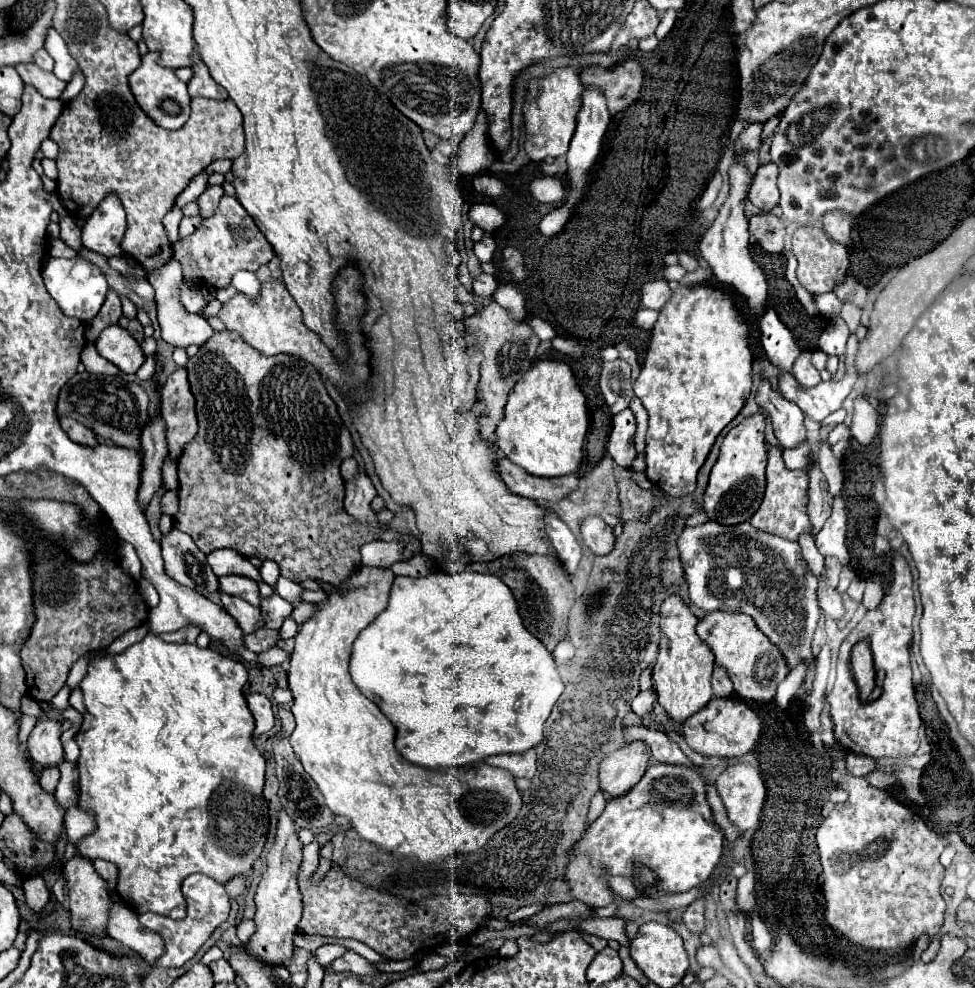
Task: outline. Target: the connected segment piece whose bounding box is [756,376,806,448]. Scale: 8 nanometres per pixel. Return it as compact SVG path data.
M760 376L756 388L756 404L770 418L782 448L794 448L796 444L806 440L802 410L794 402L786 400L780 392L776 392L764 376Z

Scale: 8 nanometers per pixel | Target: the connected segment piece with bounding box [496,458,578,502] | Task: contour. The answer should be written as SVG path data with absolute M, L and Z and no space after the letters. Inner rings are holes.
M498 458L496 462L498 474L502 482L508 486L510 492L530 498L530 500L552 500L558 502L564 496L568 496L570 490L578 486L578 478L574 474L570 476L558 476L558 478L540 478L532 476L508 458Z

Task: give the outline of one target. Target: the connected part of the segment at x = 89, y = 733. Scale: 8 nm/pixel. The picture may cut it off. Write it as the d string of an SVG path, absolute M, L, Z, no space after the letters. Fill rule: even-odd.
M146 634L142 642L130 646L122 654L94 658L88 666L86 678L80 682L86 714L84 714L84 724L80 732L76 734L76 742L80 746L80 758L76 762L78 772L80 772L78 806L94 814L96 830L78 842L78 852L88 858L102 858L102 860L116 864L118 868L116 892L122 898L122 902L126 902L136 914L158 912L162 916L180 920L186 916L186 902L180 890L182 880L186 876L190 876L192 872L202 872L214 878L216 882L226 884L230 878L250 870L252 864L262 854L262 848L266 844L266 834L268 834L268 806L262 796L266 762L264 762L264 756L256 750L252 742L254 718L248 710L244 692L242 692L246 680L248 680L248 672L244 664L238 660L222 656L210 648L200 648L196 644L188 644L188 642L168 644L156 634Z

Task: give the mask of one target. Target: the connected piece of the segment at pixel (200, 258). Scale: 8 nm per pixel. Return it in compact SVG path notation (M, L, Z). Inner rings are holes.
M222 196L216 212L210 218L204 218L202 226L192 236L188 236L184 242L174 244L174 258L182 262L184 272L188 270L188 254L200 268L200 282L224 288L230 284L230 278L236 270L256 272L258 266L268 264L274 256L274 250L266 236L258 230L254 220L248 216L248 212L242 208L238 198Z

